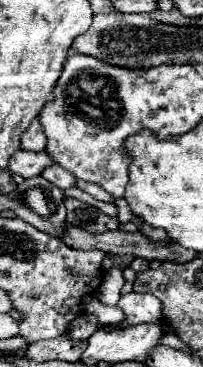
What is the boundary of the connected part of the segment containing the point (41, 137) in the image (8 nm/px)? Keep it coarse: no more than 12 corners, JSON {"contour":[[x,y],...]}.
{"contour":[[40,119],[30,123],[30,131],[22,135],[22,149],[46,149]]}

